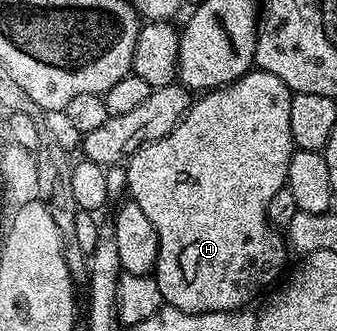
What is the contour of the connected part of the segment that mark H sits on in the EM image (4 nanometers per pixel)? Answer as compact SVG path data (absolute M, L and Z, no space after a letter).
M250 70L246 75L232 84L225 84L223 88L213 88L201 95L200 100L189 107L188 112L180 120L180 124L166 138L162 138L153 144L147 144L139 148L135 154L129 156L126 161L128 174L127 195L146 213L154 230L158 230L158 262L154 279L160 291L161 301L169 308L177 308L183 312L239 312L248 304L260 291L264 284L272 284L276 279L281 279L280 271L284 263L290 257L289 249L286 247L286 240L277 229L268 222L268 207L270 198L278 194L278 190L285 187L288 178L288 167L290 158L294 151L292 135L290 134L290 102L293 98L292 89L282 82L282 78L274 78L274 74L259 70Z

